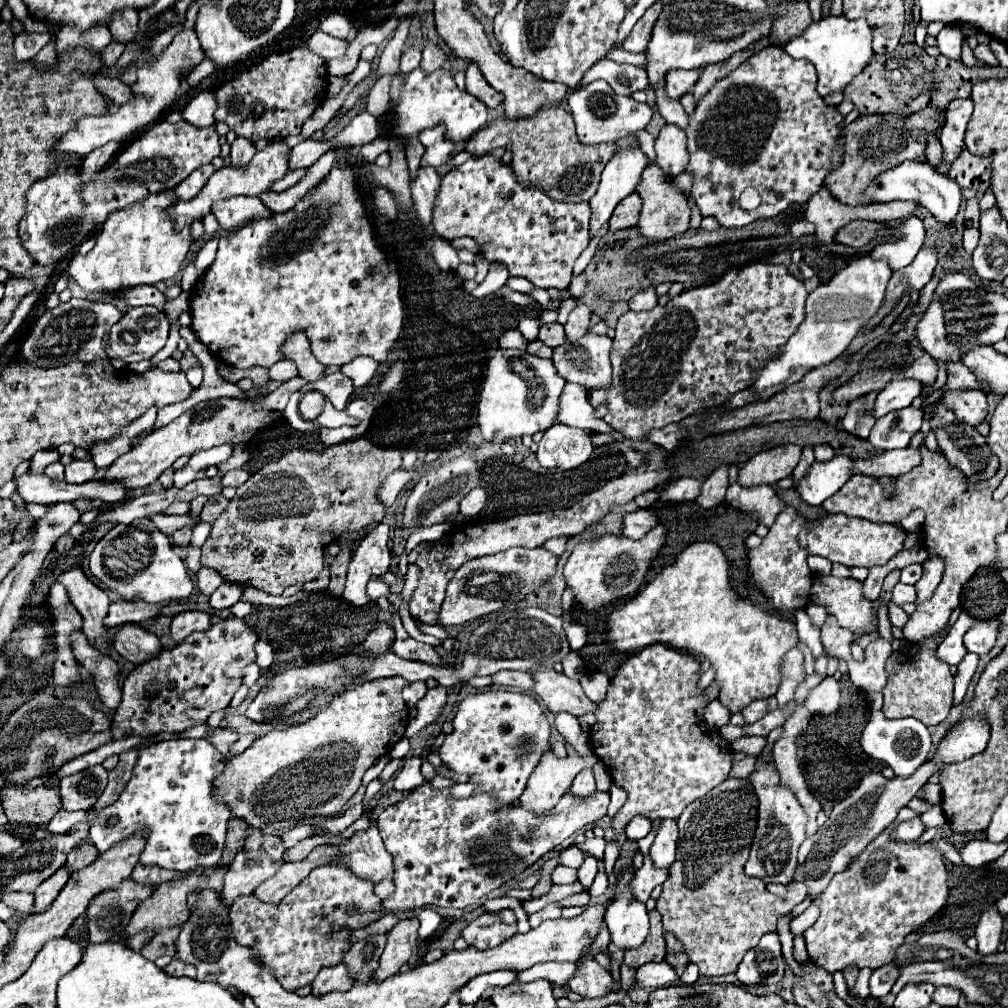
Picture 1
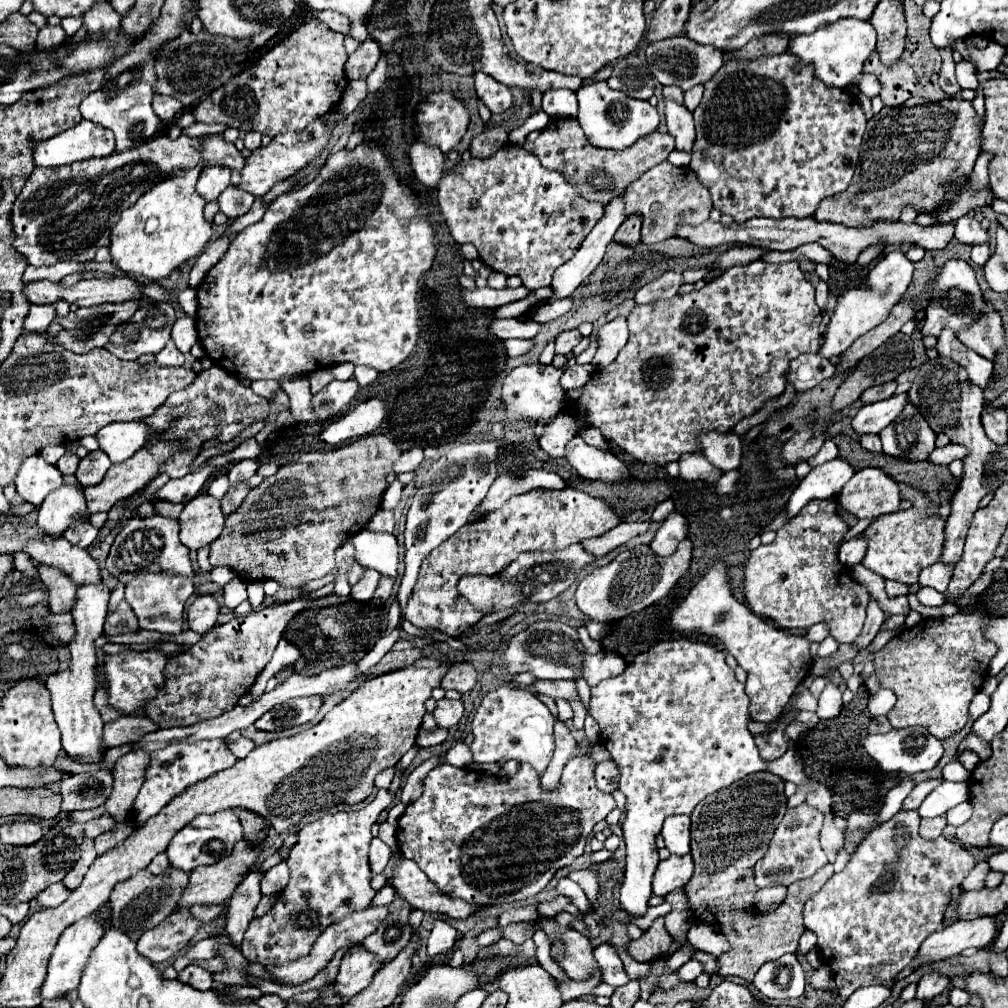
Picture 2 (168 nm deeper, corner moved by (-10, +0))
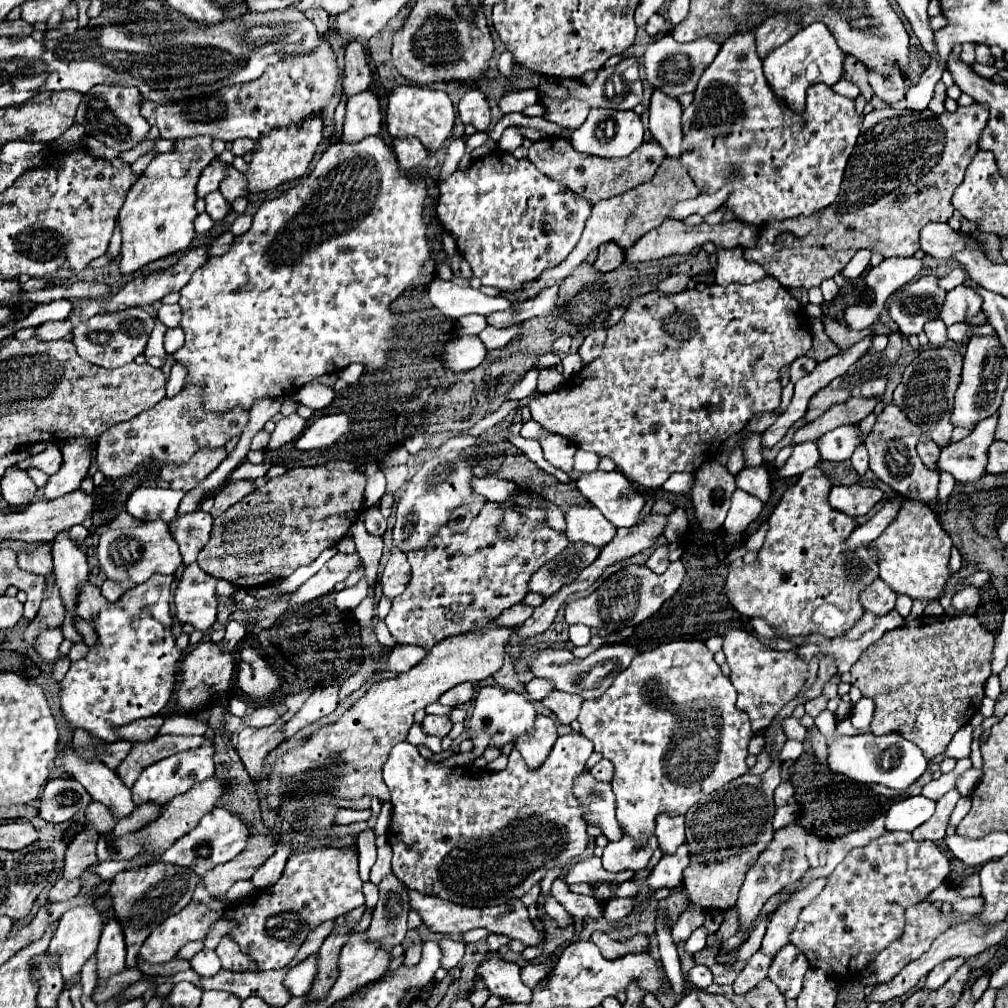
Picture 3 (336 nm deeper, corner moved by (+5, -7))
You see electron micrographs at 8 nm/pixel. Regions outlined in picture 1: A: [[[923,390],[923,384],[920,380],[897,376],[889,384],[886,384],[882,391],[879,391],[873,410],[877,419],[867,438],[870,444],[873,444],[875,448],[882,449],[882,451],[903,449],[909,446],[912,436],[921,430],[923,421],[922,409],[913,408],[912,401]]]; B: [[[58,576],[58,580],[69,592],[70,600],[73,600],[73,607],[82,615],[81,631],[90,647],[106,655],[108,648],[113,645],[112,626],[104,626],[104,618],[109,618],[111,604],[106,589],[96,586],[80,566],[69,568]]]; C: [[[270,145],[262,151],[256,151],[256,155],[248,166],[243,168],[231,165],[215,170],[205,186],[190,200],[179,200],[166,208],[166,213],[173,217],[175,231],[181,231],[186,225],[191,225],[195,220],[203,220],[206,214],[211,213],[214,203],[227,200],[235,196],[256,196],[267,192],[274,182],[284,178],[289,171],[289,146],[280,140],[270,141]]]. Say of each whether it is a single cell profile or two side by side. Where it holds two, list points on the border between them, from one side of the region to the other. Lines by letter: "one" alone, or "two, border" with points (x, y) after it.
A: two, border (911, 405), (894, 409), (877, 418)
B: one
C: one

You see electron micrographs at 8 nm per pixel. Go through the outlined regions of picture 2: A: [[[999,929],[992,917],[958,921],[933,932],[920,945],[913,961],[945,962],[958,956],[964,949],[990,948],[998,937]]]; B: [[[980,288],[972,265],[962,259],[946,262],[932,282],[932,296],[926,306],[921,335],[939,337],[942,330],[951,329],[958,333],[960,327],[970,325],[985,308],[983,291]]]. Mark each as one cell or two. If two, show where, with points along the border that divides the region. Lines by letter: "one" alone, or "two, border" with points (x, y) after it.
A: one
B: one

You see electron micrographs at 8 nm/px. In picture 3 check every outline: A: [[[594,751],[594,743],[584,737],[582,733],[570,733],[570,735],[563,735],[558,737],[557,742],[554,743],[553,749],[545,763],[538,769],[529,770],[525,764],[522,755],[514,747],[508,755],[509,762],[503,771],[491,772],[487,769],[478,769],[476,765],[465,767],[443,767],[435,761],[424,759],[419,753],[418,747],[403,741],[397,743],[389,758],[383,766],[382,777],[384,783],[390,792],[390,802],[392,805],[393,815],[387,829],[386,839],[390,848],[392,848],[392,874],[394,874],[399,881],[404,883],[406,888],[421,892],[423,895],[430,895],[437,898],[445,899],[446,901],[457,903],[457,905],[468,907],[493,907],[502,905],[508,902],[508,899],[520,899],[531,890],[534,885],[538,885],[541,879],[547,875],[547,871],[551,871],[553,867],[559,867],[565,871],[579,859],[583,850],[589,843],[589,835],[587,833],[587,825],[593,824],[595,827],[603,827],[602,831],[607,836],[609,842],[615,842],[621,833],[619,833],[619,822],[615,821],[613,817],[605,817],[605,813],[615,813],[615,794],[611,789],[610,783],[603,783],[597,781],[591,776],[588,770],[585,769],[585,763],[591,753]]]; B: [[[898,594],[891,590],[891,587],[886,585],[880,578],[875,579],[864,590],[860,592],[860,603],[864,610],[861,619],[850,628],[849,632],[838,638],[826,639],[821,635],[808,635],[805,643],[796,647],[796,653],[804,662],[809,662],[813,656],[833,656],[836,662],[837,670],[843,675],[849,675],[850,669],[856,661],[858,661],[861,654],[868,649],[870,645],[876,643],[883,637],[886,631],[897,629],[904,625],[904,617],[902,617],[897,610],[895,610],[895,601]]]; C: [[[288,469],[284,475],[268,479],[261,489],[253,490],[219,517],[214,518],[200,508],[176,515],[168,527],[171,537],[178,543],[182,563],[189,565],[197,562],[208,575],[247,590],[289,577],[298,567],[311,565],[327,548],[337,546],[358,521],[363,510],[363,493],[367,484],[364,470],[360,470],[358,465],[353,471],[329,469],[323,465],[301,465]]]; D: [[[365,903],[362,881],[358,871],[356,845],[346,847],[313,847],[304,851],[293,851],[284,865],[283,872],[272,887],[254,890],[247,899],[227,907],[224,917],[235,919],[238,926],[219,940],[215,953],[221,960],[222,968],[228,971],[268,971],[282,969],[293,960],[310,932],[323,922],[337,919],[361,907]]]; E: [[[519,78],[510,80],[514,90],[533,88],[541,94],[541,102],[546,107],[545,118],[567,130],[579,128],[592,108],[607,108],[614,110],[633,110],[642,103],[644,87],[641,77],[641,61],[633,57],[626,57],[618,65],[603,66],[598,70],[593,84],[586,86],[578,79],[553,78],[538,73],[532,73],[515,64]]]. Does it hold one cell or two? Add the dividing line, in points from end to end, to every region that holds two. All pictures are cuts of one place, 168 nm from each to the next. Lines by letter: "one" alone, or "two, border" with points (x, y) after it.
A: two, border (585, 770), (573, 781), (572, 790), (584, 806), (588, 823)
B: two, border (894, 608), (879, 615), (868, 611), (864, 612)
C: two, border (214, 518), (209, 538), (198, 552), (196, 561)
D: two, border (230, 934), (229, 936), (240, 950), (252, 960), (258, 969)
E: one

